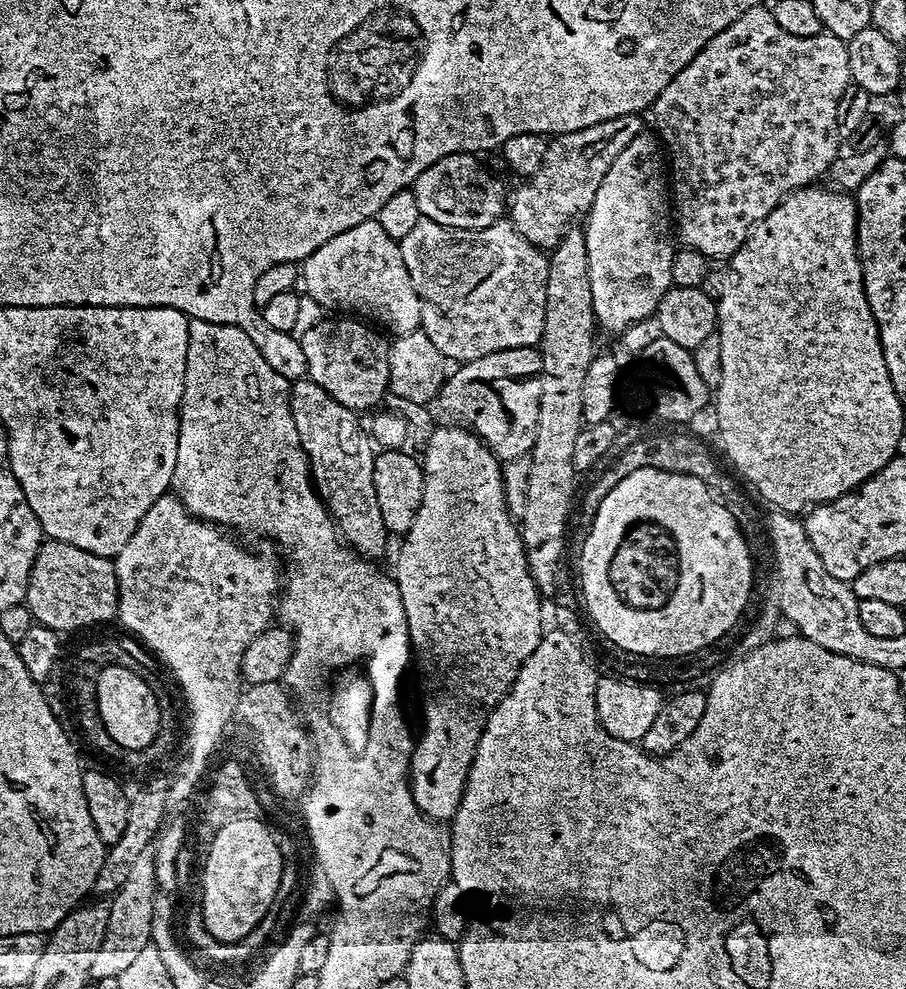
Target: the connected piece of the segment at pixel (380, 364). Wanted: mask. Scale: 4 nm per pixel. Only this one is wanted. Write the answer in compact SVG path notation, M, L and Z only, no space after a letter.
M320 320L312 324L304 333L299 333L306 370L310 377L326 394L330 394L349 410L355 410L359 404L368 404L376 395L381 395L384 387L384 353L381 345L376 345L366 333L352 324L339 324L336 320Z

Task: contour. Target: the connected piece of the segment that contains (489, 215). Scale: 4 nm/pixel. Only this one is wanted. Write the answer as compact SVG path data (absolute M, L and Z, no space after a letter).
M475 155L451 156L426 170L410 189L414 202L418 202L421 221L437 224L439 228L452 228L455 232L474 232L501 219L504 192L500 184L479 164Z

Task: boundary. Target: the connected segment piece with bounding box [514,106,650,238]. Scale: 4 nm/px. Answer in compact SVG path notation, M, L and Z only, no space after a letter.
M633 106L601 120L557 132L547 141L542 170L516 200L514 216L520 227L528 234L537 232L540 236L555 237L571 204L591 201L598 182L602 182L602 174L606 174L606 166L614 162L614 154L618 154L626 142L641 135L645 131L644 123L647 125L649 120L649 113L643 107Z

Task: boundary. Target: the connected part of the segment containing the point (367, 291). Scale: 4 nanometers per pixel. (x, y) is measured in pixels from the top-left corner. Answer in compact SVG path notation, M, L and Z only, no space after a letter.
M375 222L356 224L301 256L298 288L302 296L304 291L303 299L308 299L316 308L337 308L340 312L357 312L365 316L392 342L413 335L420 326L418 298L400 248L386 238Z

